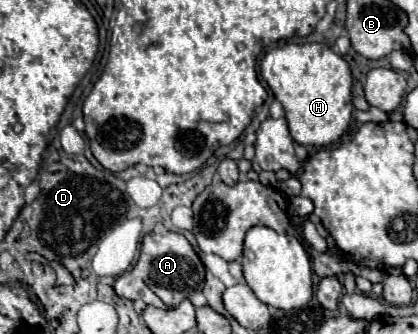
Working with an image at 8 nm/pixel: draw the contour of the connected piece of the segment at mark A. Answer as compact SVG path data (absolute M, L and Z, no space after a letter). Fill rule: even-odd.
M152 232L146 234L140 248L138 264L116 278L114 290L120 298L128 300L144 300L152 306L164 306L164 308L176 308L184 298L190 298L194 292L200 292L204 288L204 264L200 262L198 254L190 246L190 242L178 234L178 232Z

